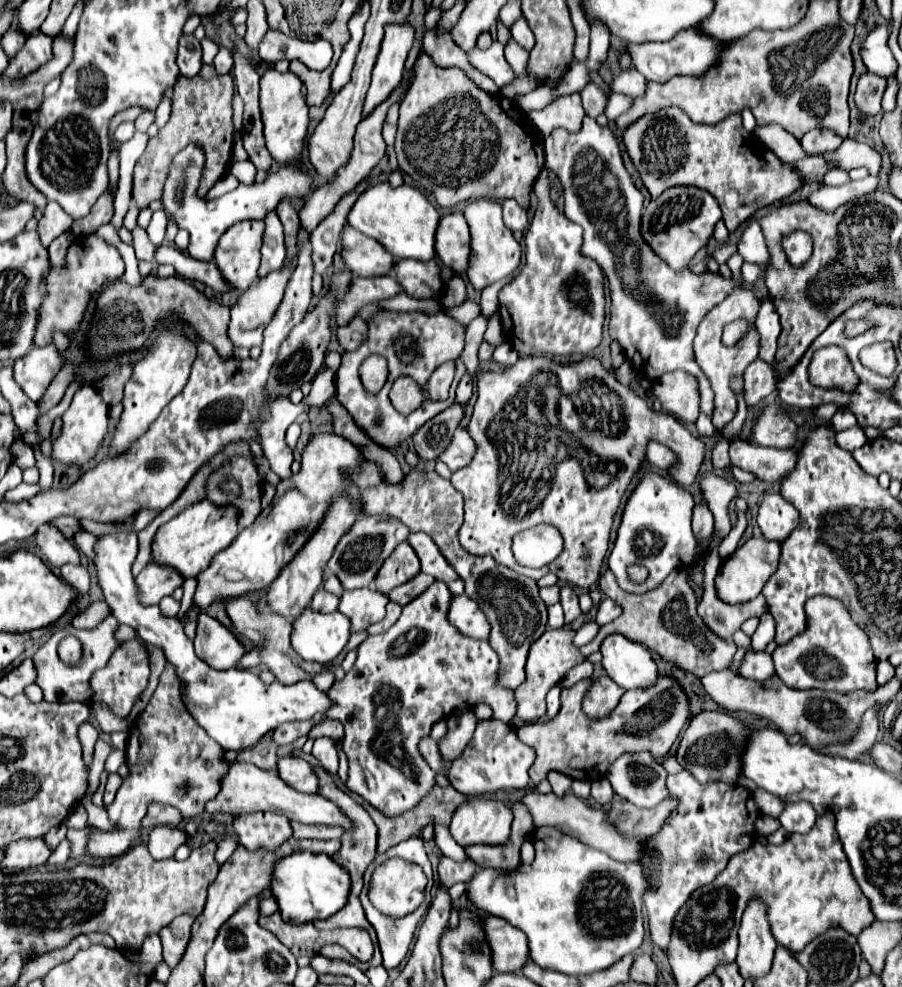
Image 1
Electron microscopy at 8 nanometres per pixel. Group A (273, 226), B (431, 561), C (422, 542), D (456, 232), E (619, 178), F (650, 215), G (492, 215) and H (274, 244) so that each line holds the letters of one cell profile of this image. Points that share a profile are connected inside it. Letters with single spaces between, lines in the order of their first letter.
A H
B C
D
E
F
G

